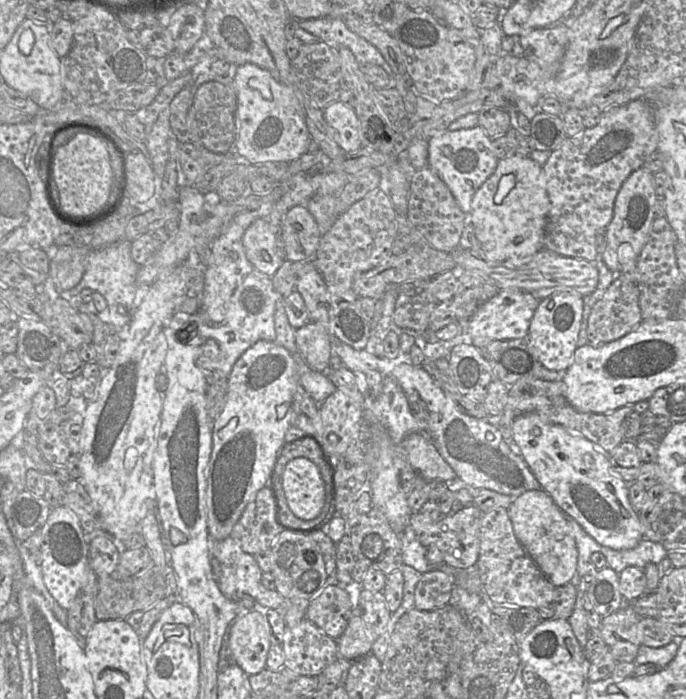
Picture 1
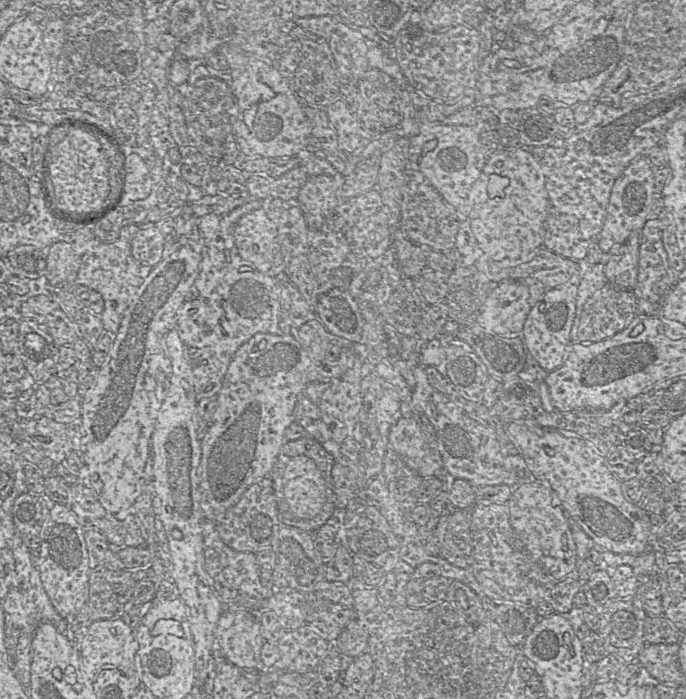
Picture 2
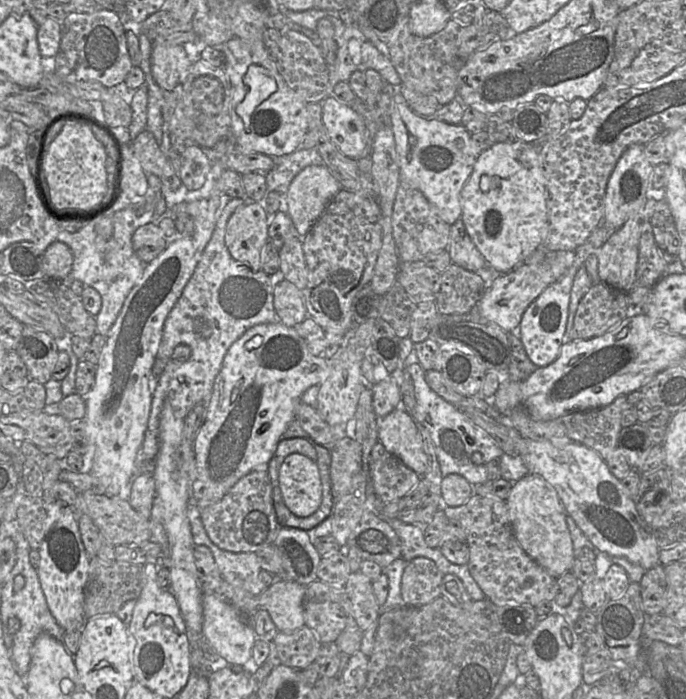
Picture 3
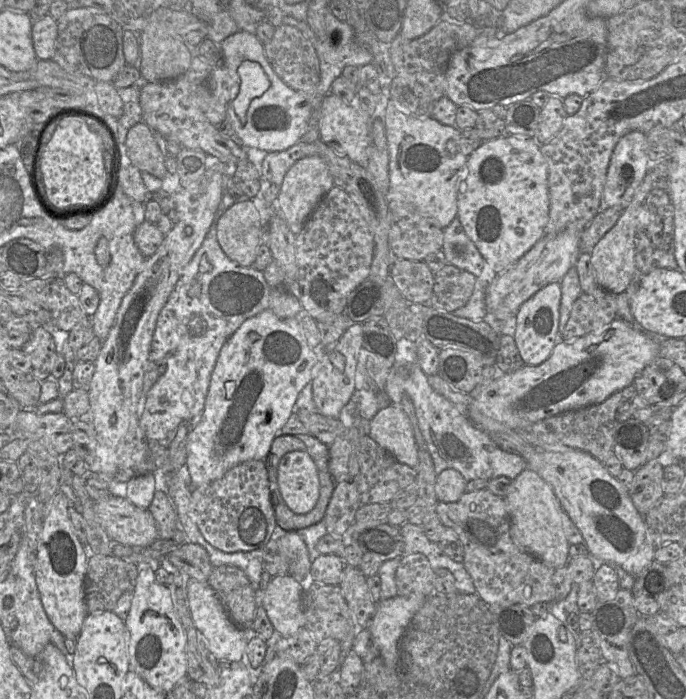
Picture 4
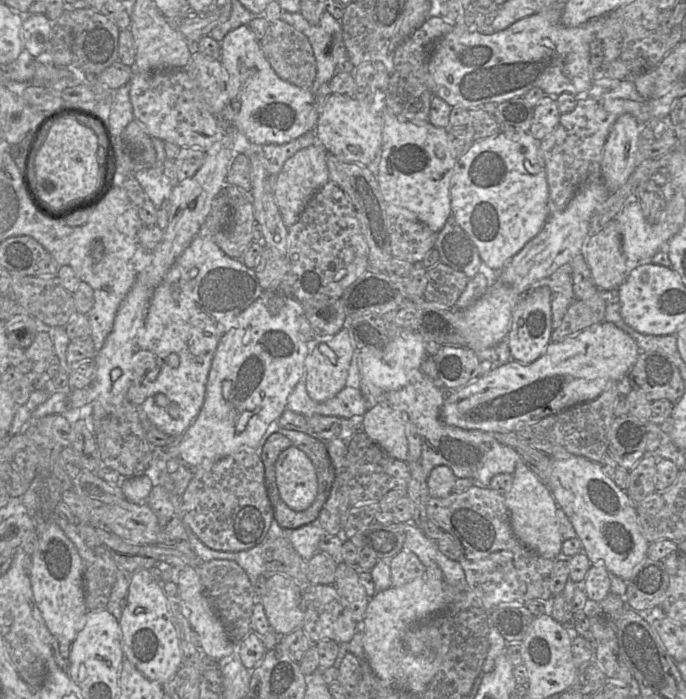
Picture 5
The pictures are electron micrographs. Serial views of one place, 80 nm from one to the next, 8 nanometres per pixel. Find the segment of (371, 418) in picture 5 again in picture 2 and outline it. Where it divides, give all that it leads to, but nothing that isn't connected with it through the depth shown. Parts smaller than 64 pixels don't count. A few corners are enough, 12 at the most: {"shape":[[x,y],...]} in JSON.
{"shape":[[412,417],[391,427],[389,447],[419,476],[453,478]]}

